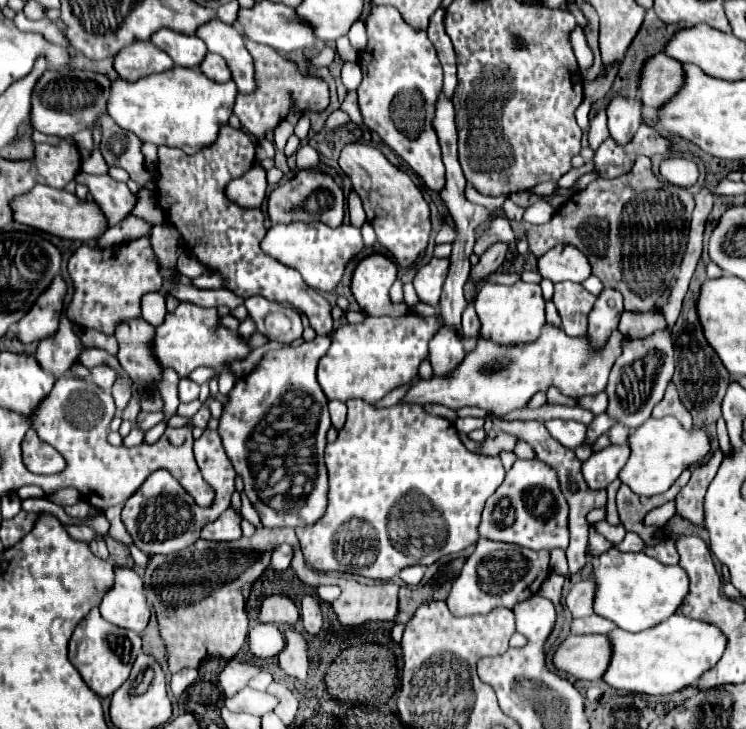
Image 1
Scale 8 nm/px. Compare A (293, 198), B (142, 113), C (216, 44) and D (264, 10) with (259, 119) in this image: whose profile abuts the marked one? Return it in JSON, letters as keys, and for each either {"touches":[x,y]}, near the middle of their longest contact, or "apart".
{"A":"apart","B":{"touches":[234,102]},"C":{"touches":[253,70]},"D":{"touches":[263,44]}}

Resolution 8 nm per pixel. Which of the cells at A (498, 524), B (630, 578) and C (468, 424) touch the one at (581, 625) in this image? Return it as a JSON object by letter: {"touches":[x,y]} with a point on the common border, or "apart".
{"A":"apart","B":{"touches":[606,618]},"C":"apart"}

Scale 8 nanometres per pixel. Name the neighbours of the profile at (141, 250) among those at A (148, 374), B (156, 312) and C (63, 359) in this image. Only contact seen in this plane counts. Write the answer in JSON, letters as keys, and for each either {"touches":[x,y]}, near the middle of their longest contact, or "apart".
{"A":{"touches":[123,320]},"B":{"touches":[142,297]},"C":{"touches":[68,318]}}

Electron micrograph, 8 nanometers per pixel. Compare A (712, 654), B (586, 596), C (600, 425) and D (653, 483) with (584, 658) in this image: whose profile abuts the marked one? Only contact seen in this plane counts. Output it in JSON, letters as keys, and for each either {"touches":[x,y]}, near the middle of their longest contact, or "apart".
{"A":{"touches":[609,658]},"B":"apart","C":"apart","D":"apart"}

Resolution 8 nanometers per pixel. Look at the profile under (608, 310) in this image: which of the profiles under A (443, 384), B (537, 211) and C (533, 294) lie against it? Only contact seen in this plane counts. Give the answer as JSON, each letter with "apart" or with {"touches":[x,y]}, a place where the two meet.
{"A":{"touches":[599,347]},"B":"apart","C":"apart"}

